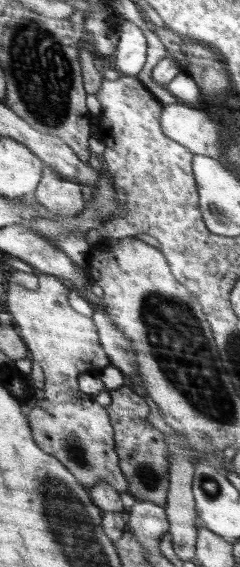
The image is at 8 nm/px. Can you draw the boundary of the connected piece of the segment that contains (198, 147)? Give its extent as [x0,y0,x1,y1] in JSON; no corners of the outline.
[160,102,223,159]

